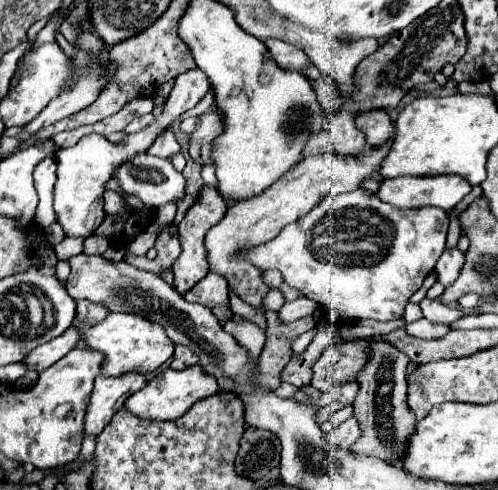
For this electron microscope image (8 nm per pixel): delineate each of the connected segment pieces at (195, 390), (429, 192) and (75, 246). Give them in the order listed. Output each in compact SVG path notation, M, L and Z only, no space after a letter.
M190 366L190 368L184 368L184 370L164 370L160 372L158 376L150 378L148 384L134 392L126 402L124 402L124 408L130 410L132 414L140 416L140 418L150 418L150 420L174 420L174 418L180 418L184 416L190 406L198 400L202 400L204 396L210 396L210 394L216 394L218 392L218 384L214 382L214 378L206 376L204 370L200 366Z
M438 174L438 176L402 176L382 180L378 196L398 208L420 208L436 206L442 210L452 210L472 186L458 174Z
M64 238L60 244L54 246L54 252L60 260L66 260L66 258L78 256L82 252L82 244L84 244L84 238Z

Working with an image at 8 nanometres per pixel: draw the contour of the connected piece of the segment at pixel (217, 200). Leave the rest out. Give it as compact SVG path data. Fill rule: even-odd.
M202 186L200 192L198 192L196 202L188 208L186 216L178 224L178 234L180 234L180 240L182 240L182 254L174 262L172 272L174 272L174 288L182 296L186 294L186 290L190 290L196 282L200 282L206 276L206 270L208 270L208 250L204 246L206 230L210 230L212 226L216 226L222 220L222 216L226 214L226 210L228 210L228 206L222 200L222 196L218 194L218 190L212 188L212 186Z

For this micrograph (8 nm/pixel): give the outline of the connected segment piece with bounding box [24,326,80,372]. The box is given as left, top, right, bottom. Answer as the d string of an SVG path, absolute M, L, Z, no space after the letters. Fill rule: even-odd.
M70 326L70 328L68 328L64 334L60 334L58 338L54 338L54 340L50 340L50 342L38 346L36 350L32 350L24 362L28 364L28 368L32 368L32 370L36 370L36 372L42 372L42 370L46 370L48 366L52 366L56 360L60 360L62 356L66 356L72 348L76 348L78 340L80 340L78 328Z

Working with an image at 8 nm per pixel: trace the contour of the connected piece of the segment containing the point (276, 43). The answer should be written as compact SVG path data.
M270 38L264 42L268 46L268 50L272 52L274 60L278 62L278 66L282 66L284 70L296 70L296 72L304 72L308 66L312 66L312 60L302 54L300 48L284 42L284 40L276 40Z

